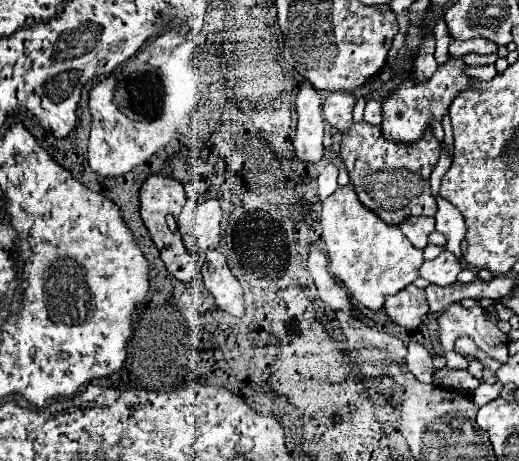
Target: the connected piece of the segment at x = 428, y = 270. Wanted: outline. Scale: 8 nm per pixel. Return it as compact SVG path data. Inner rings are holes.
M448 249L442 251L434 261L428 261L420 267L420 277L424 277L428 283L446 287L456 283L458 273L462 271L460 259L456 259Z

